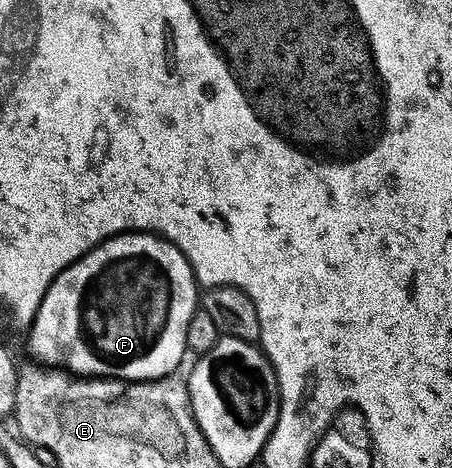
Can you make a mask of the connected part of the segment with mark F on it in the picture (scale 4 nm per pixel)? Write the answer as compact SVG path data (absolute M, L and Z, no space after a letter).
M125 232L117 236L110 236L101 241L95 248L90 248L77 262L73 262L49 286L45 298L41 298L41 306L37 310L34 320L29 325L31 333L27 336L27 348L34 359L44 366L62 366L66 371L80 378L110 378L112 380L160 380L162 376L172 375L175 367L182 362L183 356L188 355L185 342L185 326L189 326L189 318L193 318L197 301L201 292L185 254L177 250L161 236L149 232Z

